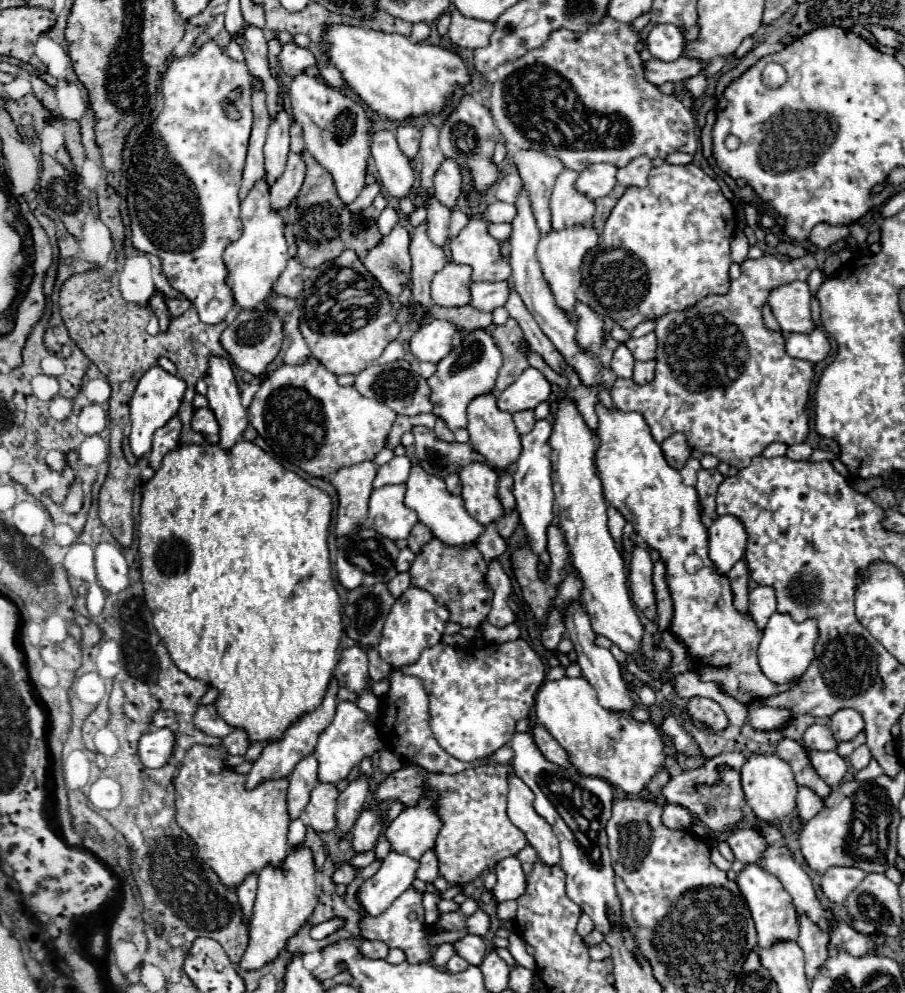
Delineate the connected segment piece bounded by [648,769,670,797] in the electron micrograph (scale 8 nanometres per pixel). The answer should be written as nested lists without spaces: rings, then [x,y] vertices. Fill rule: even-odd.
[[[662,769],[660,773],[656,773],[656,777],[652,777],[652,781],[648,783],[650,795],[652,795],[652,797],[660,797],[660,789],[668,783],[668,779],[670,779],[670,775],[668,775],[666,769]]]

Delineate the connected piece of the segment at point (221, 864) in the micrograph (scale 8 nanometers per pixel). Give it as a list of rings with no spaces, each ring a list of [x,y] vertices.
[[[194,745],[186,753],[174,781],[176,823],[196,843],[202,861],[220,877],[220,883],[236,889],[244,877],[260,873],[266,865],[280,867],[288,855],[288,781],[266,781],[248,791],[244,787],[244,775],[224,769],[224,755],[226,751],[222,747],[204,745]]]

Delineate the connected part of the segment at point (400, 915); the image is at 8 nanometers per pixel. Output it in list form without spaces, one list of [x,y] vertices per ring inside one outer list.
[[[410,887],[406,893],[402,893],[390,905],[388,911],[384,911],[378,917],[368,917],[364,911],[360,911],[362,913],[362,937],[364,939],[378,939],[378,941],[384,941],[388,947],[402,949],[406,953],[408,963],[424,963],[424,961],[430,961],[432,955],[434,955],[434,949],[424,941],[424,937],[430,933],[430,929],[422,925],[422,921],[424,921],[422,911],[420,911],[420,915],[416,913],[418,905],[422,903],[422,895],[424,893],[418,893],[418,891],[414,891]]]

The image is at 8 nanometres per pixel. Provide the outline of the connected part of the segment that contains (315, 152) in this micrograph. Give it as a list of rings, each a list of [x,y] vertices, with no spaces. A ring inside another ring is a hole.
[[[300,73],[290,89],[288,99],[292,107],[292,117],[304,129],[306,151],[330,173],[336,191],[344,203],[352,203],[360,191],[366,187],[368,159],[370,159],[370,121],[360,103],[344,95],[340,89],[326,85],[324,81]]]

